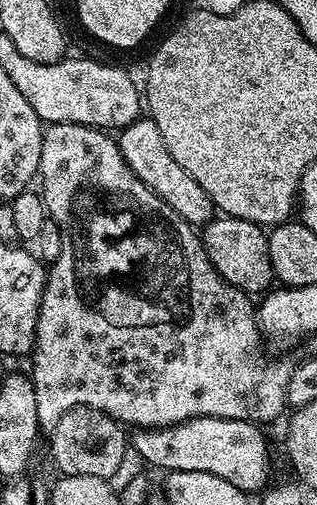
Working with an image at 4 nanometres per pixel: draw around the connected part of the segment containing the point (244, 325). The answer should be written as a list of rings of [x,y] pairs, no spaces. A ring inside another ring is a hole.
[[[51,123],[43,130],[42,148],[40,149],[40,165],[38,166],[37,178],[42,179],[42,196],[46,202],[46,213],[49,219],[53,221],[62,234],[62,248],[60,249],[60,257],[55,263],[49,264],[48,274],[44,279],[42,288],[42,300],[38,306],[38,320],[36,321],[36,329],[34,330],[34,345],[32,348],[32,360],[34,359],[34,368],[28,371],[30,380],[34,382],[36,389],[36,421],[38,422],[38,430],[42,433],[49,433],[56,429],[56,425],[60,425],[60,417],[64,417],[64,413],[68,413],[74,407],[83,405],[100,405],[101,411],[106,415],[111,415],[117,419],[119,423],[127,428],[138,427],[134,429],[161,429],[163,427],[173,427],[175,423],[187,423],[190,419],[235,419],[236,421],[248,421],[259,425],[267,425],[273,419],[278,419],[282,415],[282,410],[287,410],[288,404],[286,394],[288,393],[288,381],[290,380],[291,364],[286,363],[269,363],[266,355],[262,352],[262,335],[260,330],[260,322],[256,314],[256,307],[251,296],[241,291],[238,287],[233,287],[228,281],[224,281],[224,277],[214,268],[212,261],[208,257],[208,253],[204,249],[199,232],[195,230],[190,222],[184,217],[180,217],[180,213],[176,213],[176,209],[172,205],[168,205],[159,195],[152,189],[148,189],[148,185],[144,185],[144,181],[140,181],[140,177],[132,171],[128,165],[128,161],[122,156],[122,151],[117,145],[115,136],[107,133],[105,130],[96,127],[85,127],[79,123]]]

